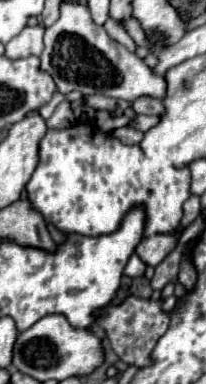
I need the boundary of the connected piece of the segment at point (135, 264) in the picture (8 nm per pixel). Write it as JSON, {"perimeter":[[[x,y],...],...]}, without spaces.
{"perimeter":[[[133,254],[131,258],[129,258],[129,262],[127,262],[127,266],[124,268],[124,274],[126,276],[143,276],[145,274],[145,268],[147,268],[147,264],[137,256],[137,254]]]}

